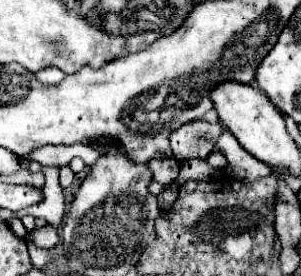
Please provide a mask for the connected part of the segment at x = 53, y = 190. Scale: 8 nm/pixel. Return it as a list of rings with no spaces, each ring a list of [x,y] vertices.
[[[44,167],[42,173],[46,175],[46,183],[44,183],[44,201],[32,207],[26,207],[16,212],[16,218],[21,219],[25,215],[33,217],[42,217],[46,219],[52,227],[60,229],[62,223],[62,215],[64,215],[64,193],[62,187],[58,183],[58,171],[60,167]]]

